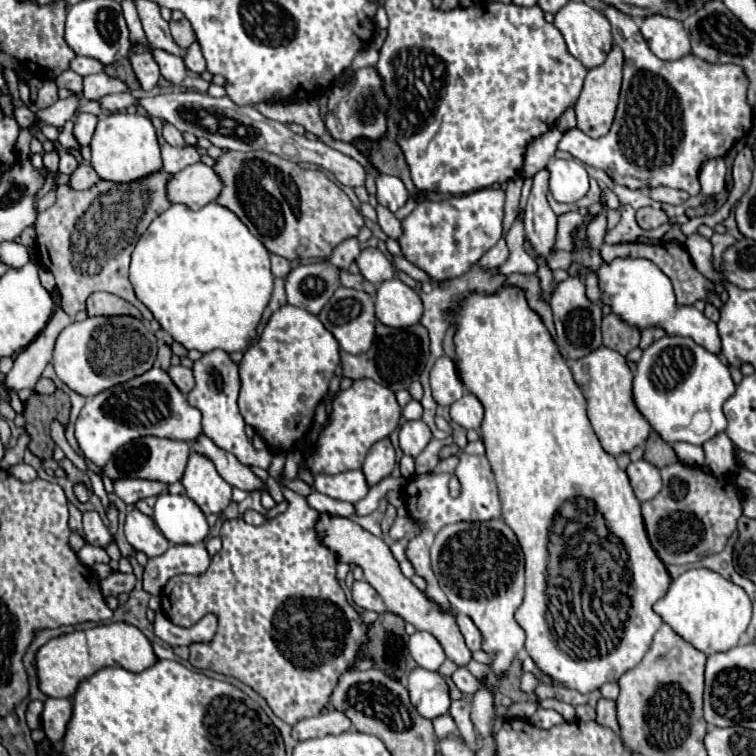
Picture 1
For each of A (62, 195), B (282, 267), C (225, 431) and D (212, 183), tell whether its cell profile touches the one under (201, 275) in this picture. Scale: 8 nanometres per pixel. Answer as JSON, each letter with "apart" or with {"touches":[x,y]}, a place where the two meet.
{"A":{"touches":[130,260]},"B":{"touches":[270,267]},"C":{"touches":[216,350]},"D":{"touches":[192,208]}}

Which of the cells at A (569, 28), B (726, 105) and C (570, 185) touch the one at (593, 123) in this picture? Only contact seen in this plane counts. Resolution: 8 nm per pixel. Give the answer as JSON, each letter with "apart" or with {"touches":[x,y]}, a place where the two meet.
{"A":{"touches":[604,60]},"B":{"touches":[618,99]},"C":"apart"}

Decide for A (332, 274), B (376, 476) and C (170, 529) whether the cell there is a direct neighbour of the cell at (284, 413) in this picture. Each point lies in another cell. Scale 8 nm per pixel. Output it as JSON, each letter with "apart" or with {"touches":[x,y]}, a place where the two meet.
{"A":{"touches":[302,308]},"B":"apart","C":"apart"}

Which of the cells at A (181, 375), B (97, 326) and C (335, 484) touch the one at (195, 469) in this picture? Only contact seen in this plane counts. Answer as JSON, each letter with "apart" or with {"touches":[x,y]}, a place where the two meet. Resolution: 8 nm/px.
{"A":"apart","B":"apart","C":"apart"}

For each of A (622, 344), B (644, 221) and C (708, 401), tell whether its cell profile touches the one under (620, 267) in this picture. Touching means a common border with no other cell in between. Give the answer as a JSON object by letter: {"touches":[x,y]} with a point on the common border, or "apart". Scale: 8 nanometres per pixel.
{"A":{"touches":[625,321]},"B":"apart","C":{"touches":[695,342]}}

